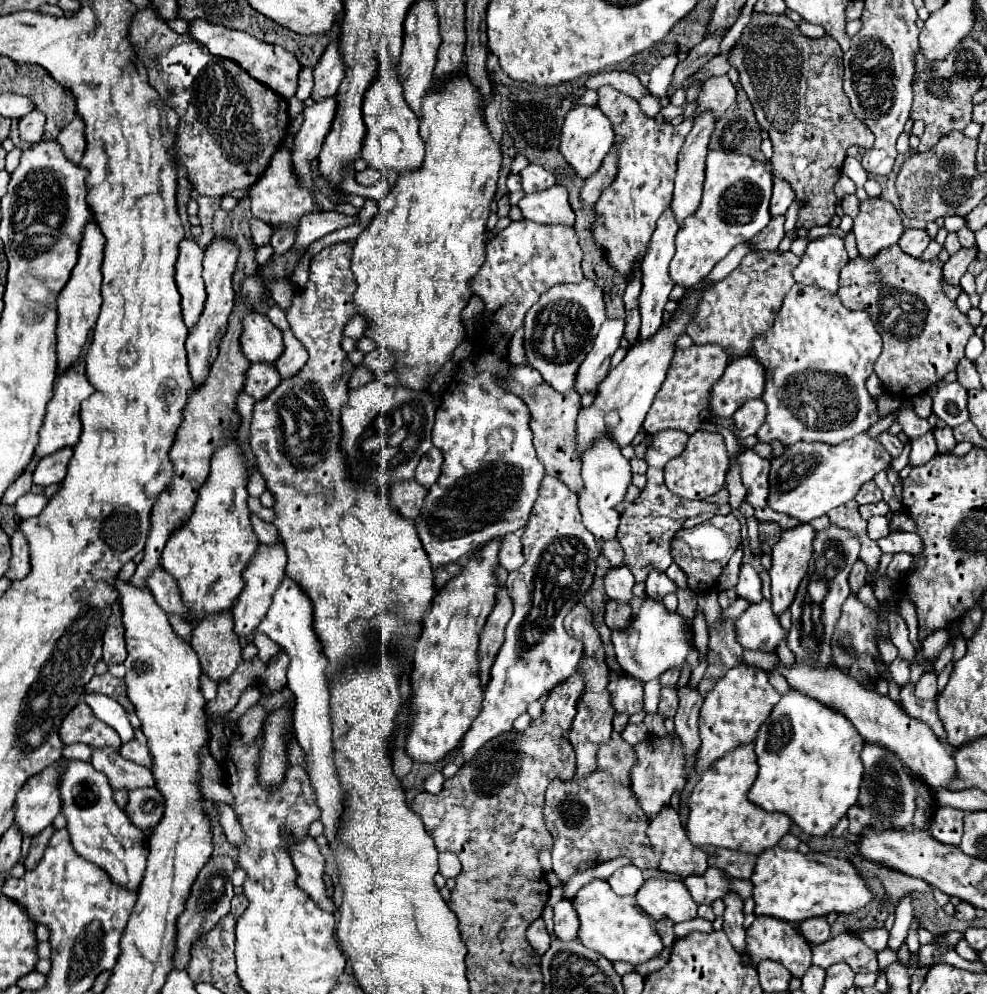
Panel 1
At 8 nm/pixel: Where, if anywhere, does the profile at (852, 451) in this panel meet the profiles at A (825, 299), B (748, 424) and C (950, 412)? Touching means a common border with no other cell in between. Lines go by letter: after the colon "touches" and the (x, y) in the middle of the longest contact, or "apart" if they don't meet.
A: touches (825, 442)
B: apart
C: apart

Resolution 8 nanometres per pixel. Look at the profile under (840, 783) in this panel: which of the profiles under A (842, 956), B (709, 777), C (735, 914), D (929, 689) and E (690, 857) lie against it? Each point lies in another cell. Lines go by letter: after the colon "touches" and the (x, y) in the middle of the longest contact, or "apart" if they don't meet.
A: apart
B: touches (752, 785)
C: apart
D: apart
E: apart

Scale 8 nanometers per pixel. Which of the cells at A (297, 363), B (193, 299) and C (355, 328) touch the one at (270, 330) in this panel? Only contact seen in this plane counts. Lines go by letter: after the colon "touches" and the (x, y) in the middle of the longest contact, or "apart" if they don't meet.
A: touches (283, 348)
B: apart
C: apart

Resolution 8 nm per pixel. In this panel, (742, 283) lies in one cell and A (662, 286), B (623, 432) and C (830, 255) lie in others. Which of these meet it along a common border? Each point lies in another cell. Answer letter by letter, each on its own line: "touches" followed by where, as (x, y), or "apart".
A: apart
B: touches (695, 312)
C: touches (794, 269)

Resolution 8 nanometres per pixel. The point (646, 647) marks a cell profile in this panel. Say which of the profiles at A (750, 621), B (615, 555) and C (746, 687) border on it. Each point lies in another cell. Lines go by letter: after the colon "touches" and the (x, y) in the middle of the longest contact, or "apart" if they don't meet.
A: apart
B: apart
C: apart

